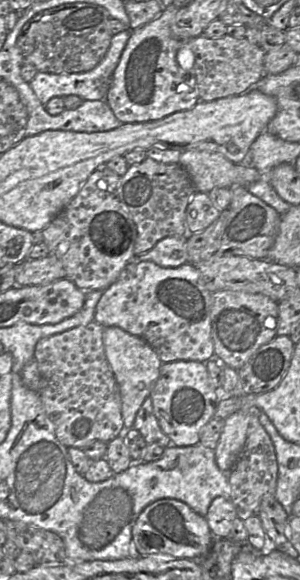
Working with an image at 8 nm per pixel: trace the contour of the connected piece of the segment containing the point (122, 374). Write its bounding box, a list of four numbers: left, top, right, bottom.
[103,327,162,429]

